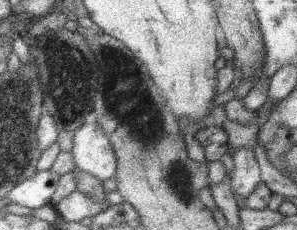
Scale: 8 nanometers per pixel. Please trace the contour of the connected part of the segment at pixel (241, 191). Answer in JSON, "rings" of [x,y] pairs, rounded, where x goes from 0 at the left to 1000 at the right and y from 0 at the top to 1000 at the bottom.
{"rings":[[[808,643],[785,670],[791,709],[788,770],[778,783],[788,852],[815,861],[828,883],[835,852],[879,791],[879,748],[872,704],[852,652]]]}

